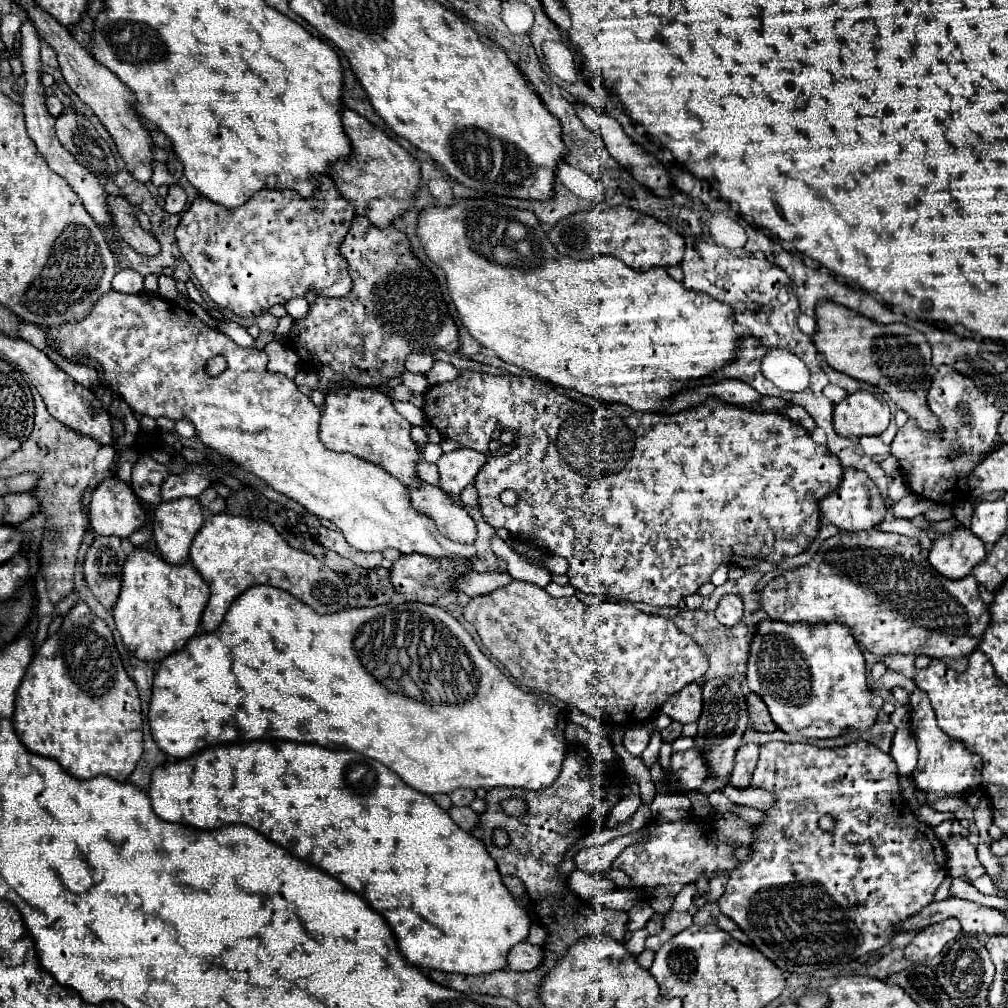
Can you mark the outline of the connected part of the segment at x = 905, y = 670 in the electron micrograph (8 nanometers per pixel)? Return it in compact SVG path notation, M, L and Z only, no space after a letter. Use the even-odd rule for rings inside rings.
M887 656L883 662L887 664L887 668L907 676L909 680L915 680L917 668L915 668L915 658L913 656Z

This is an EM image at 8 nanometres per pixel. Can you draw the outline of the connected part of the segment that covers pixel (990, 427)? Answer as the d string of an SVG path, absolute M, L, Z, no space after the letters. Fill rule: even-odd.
M953 366L937 368L927 394L927 404L939 418L939 430L923 432L917 428L915 420L907 420L891 442L891 454L899 460L913 494L937 504L951 504L951 498L963 500L969 496L967 478L971 476L973 468L1001 444L997 426L1003 412L995 404L989 404L975 382L957 372ZM951 454L957 454L957 460L949 458Z

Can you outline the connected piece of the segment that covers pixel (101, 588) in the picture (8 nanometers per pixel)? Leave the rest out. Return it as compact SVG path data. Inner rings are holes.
M97 536L87 552L83 564L85 580L95 598L107 610L111 610L119 598L125 558L125 550L117 536Z

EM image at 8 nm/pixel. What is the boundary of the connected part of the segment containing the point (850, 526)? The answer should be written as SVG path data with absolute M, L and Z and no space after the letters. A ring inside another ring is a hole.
M845 468L841 486L823 502L819 502L819 506L821 506L821 516L825 520L833 522L837 528L847 530L847 532L869 530L887 518L887 502L881 498L879 488L869 480L865 472L851 470L851 468Z

